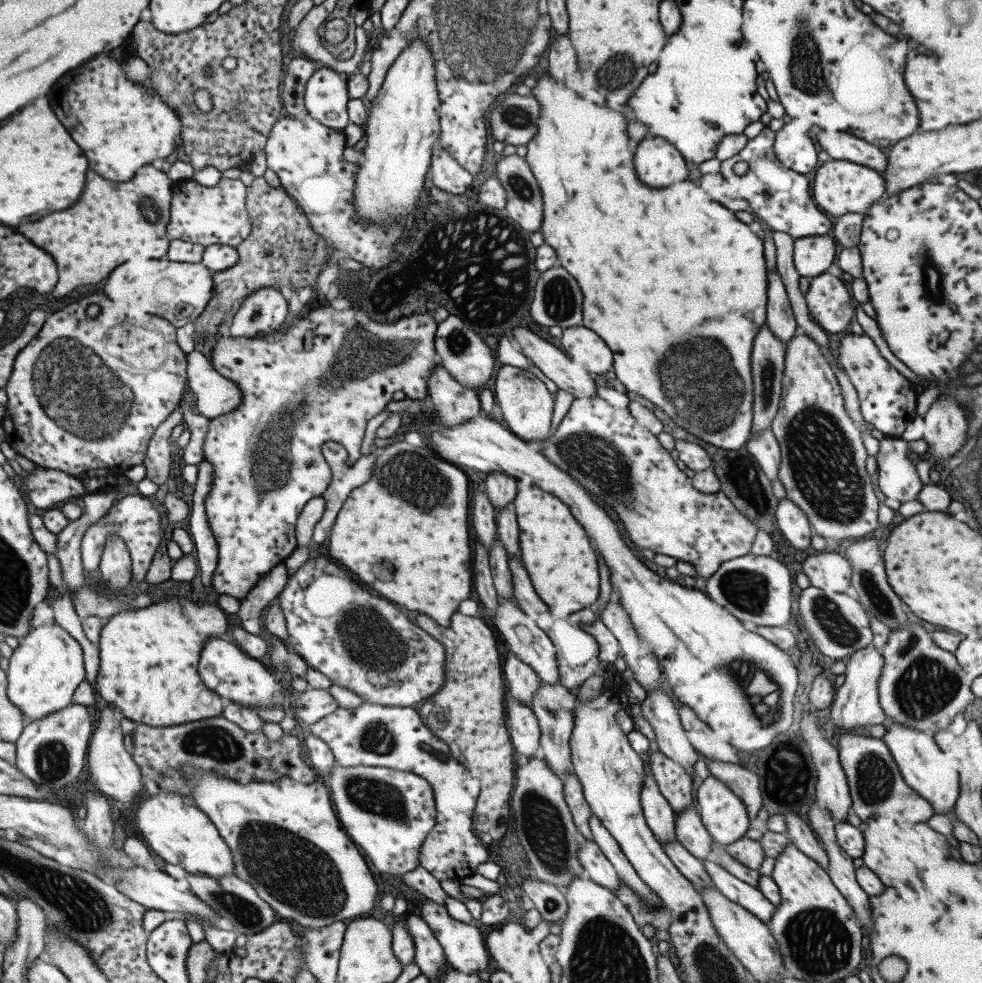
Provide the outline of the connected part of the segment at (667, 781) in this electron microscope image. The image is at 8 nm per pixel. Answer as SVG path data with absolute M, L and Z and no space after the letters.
M654 748L649 751L649 760L652 777L675 812L692 807L693 782L682 767Z

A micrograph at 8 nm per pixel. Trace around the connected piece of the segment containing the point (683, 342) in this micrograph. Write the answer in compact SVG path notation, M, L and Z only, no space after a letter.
M538 74L536 86L531 94L539 102L540 114L534 138L526 145L526 163L542 190L543 218L542 234L544 242L557 252L558 266L565 268L580 284L584 292L584 326L602 338L602 342L613 350L613 369L616 379L626 390L636 392L664 410L676 424L695 437L726 450L738 450L747 444L753 425L753 376L751 375L751 352L755 336L767 322L768 279L767 262L763 240L749 226L740 222L734 211L716 202L702 188L690 180L676 182L674 186L654 190L642 184L634 172L634 154L630 152L630 140L626 134L627 120L622 110L616 112L608 106L600 106L584 100L580 94L568 90L549 74Z

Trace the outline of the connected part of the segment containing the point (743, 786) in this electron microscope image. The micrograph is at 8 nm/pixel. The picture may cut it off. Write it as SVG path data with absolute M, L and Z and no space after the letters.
M699 755L699 759L705 759L710 775L726 784L734 794L737 794L746 805L749 818L754 819L760 808L763 808L763 796L760 793L758 776L750 770L744 770L743 765L722 762Z

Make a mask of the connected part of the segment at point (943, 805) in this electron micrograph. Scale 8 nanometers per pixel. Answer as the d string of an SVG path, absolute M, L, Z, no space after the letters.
M890 718L885 720L882 727L885 731L882 739L890 749L905 784L928 800L934 807L935 814L950 814L960 792L959 775L946 754L936 744L933 735L892 722Z

